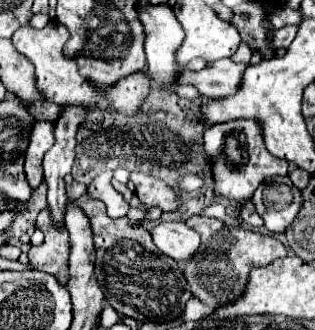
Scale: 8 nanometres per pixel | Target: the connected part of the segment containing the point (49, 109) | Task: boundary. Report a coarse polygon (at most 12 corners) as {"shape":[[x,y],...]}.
{"shape":[[54,102],[26,104],[38,120],[58,120],[62,106]]}

